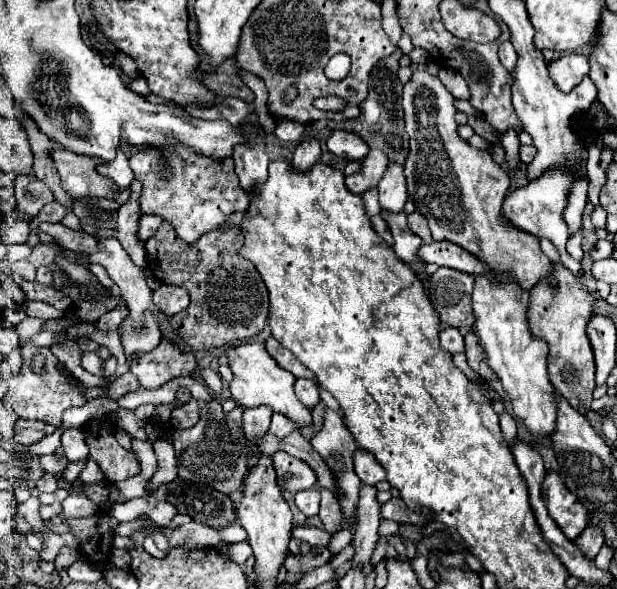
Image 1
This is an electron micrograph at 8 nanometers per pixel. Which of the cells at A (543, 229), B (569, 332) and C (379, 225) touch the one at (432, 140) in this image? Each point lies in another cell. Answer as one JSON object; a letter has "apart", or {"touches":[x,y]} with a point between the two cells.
{"A":{"touches":[512,223]},"B":{"touches":[547,282]},"C":"apart"}

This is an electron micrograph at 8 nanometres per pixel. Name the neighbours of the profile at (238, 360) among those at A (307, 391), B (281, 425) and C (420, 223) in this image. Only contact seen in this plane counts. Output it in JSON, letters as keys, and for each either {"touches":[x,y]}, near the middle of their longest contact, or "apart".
{"A":{"touches":[298,397]},"B":{"touches":[288,417]},"C":"apart"}

